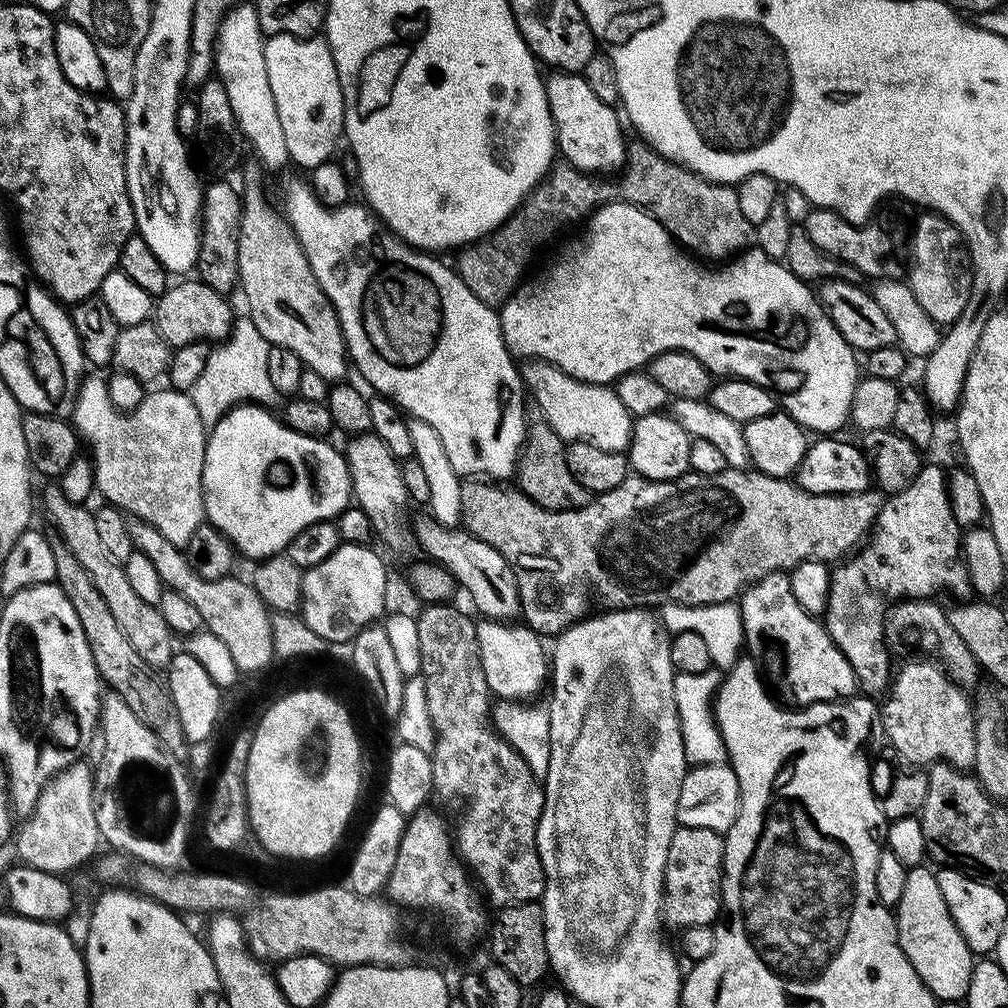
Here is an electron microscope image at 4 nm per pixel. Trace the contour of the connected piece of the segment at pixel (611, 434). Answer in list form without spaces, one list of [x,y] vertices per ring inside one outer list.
[[[525,359],[519,365],[519,370],[520,379],[524,381],[527,395],[530,400],[532,395],[533,402],[540,407],[540,412],[544,415],[541,416],[543,423],[550,425],[560,440],[565,442],[584,440],[588,444],[598,446],[599,449],[611,452],[624,452],[631,445],[634,417],[626,410],[626,406],[622,406],[615,387],[606,384],[587,384],[585,380],[574,378],[544,360]]]

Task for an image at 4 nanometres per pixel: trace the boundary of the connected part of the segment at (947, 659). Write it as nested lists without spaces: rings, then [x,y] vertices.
[[[932,598],[922,600],[901,599],[893,603],[888,609],[888,615],[884,621],[884,635],[889,645],[895,646],[901,640],[904,644],[913,644],[916,648],[921,648],[921,653],[931,654],[946,669],[949,676],[956,684],[965,690],[972,690],[972,687],[982,679],[982,669],[980,663],[970,654],[970,649],[966,642],[950,626],[950,618],[947,611],[936,605],[937,601]]]

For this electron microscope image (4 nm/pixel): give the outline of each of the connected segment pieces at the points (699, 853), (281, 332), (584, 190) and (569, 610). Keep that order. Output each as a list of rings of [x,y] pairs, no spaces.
[[[679,825],[667,850],[664,871],[665,925],[677,930],[711,927],[723,909],[724,836],[702,827]]]
[[[245,163],[244,188],[240,197],[240,233],[238,234],[238,288],[244,291],[244,300],[248,303],[247,315],[262,337],[266,338],[273,348],[285,348],[298,354],[307,371],[322,374],[329,382],[340,382],[350,372],[348,348],[344,344],[344,332],[340,328],[340,319],[334,306],[326,298],[318,278],[314,278],[314,270],[310,270],[310,262],[306,258],[304,248],[291,224],[268,201],[268,192],[264,189],[265,169],[259,163]]]
[[[643,142],[629,143],[628,158],[624,161],[624,167],[618,179],[620,179],[620,188],[608,181],[611,179],[593,178],[589,173],[580,172],[567,162],[557,163],[502,227],[494,229],[484,239],[467,245],[457,255],[461,255],[454,261],[457,274],[462,278],[462,282],[466,282],[466,286],[470,286],[470,290],[479,300],[493,306],[503,306],[525,279],[524,271],[531,266],[539,244],[546,243],[551,236],[558,235],[563,228],[568,228],[571,224],[579,225],[587,221],[600,205],[619,200],[625,204],[636,204],[645,212],[649,212],[681,248],[705,261],[720,262],[753,247],[756,225],[742,215],[742,210],[738,206],[738,194],[733,185],[714,184],[710,180],[703,180],[697,172],[691,172],[689,168],[659,156],[650,144]]]
[[[727,466],[711,477],[689,471],[688,475],[680,476],[677,480],[647,480],[645,476],[630,474],[624,479],[622,486],[614,486],[614,490],[599,493],[589,504],[582,506],[578,510],[546,510],[542,506],[538,506],[538,502],[531,500],[526,493],[520,491],[519,487],[505,486],[503,483],[493,482],[488,478],[464,478],[461,479],[460,485],[462,486],[460,519],[463,527],[472,536],[482,538],[482,542],[494,546],[494,550],[498,550],[498,554],[502,554],[502,558],[506,558],[506,562],[510,562],[518,582],[520,616],[523,623],[531,628],[533,632],[537,632],[541,638],[555,638],[576,621],[585,619],[586,613],[589,611],[589,609],[587,610],[588,587],[591,584],[596,587],[597,594],[608,603],[605,605],[609,609],[643,608],[645,606],[663,606],[665,604],[705,607],[708,604],[727,604],[735,601],[745,588],[750,587],[751,584],[757,584],[763,576],[771,572],[791,570],[807,560],[843,561],[845,557],[855,553],[865,543],[866,537],[871,533],[886,499],[885,493],[879,490],[847,492],[841,496],[810,494],[806,490],[797,488],[791,479],[779,480],[755,470]]]

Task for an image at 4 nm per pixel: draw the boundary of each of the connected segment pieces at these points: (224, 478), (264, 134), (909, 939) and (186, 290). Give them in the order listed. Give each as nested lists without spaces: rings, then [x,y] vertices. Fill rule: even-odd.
[[[256,403],[237,404],[207,433],[204,445],[202,486],[207,523],[214,525],[241,557],[249,556],[252,562],[281,555],[294,534],[314,522],[335,521],[353,499],[352,479],[343,451],[328,444],[332,442],[327,439],[290,430],[283,419],[275,420],[272,415]]]
[[[255,3],[239,4],[229,8],[220,22],[220,30],[216,33],[214,72],[222,86],[226,86],[240,135],[247,143],[248,140],[252,143],[255,159],[268,170],[289,167],[286,133],[282,130],[278,106],[274,106],[274,90],[270,90],[270,78],[266,74],[266,37],[260,29]]]
[[[928,866],[909,868],[906,890],[902,890],[902,898],[894,909],[894,915],[900,945],[918,978],[922,978],[937,1001],[963,1001],[970,986],[974,953],[966,946],[958,926],[954,926],[954,918],[950,918],[946,898],[942,898],[942,890],[938,890],[933,869],[928,869]]]
[[[184,278],[181,284],[173,283],[154,304],[154,323],[158,334],[166,338],[169,348],[175,350],[187,344],[223,342],[232,332],[234,313],[228,305],[229,297],[214,291],[199,278]]]

